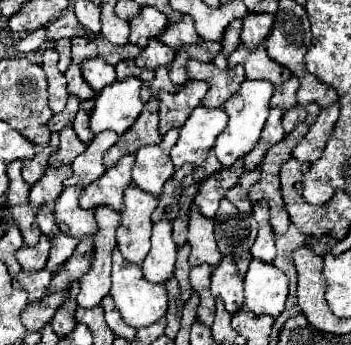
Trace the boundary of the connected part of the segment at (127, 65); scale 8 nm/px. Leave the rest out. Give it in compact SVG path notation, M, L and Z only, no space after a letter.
M120 61L120 65L116 65L116 75L118 79L126 79L126 77L140 77L142 69L134 65L134 61Z

